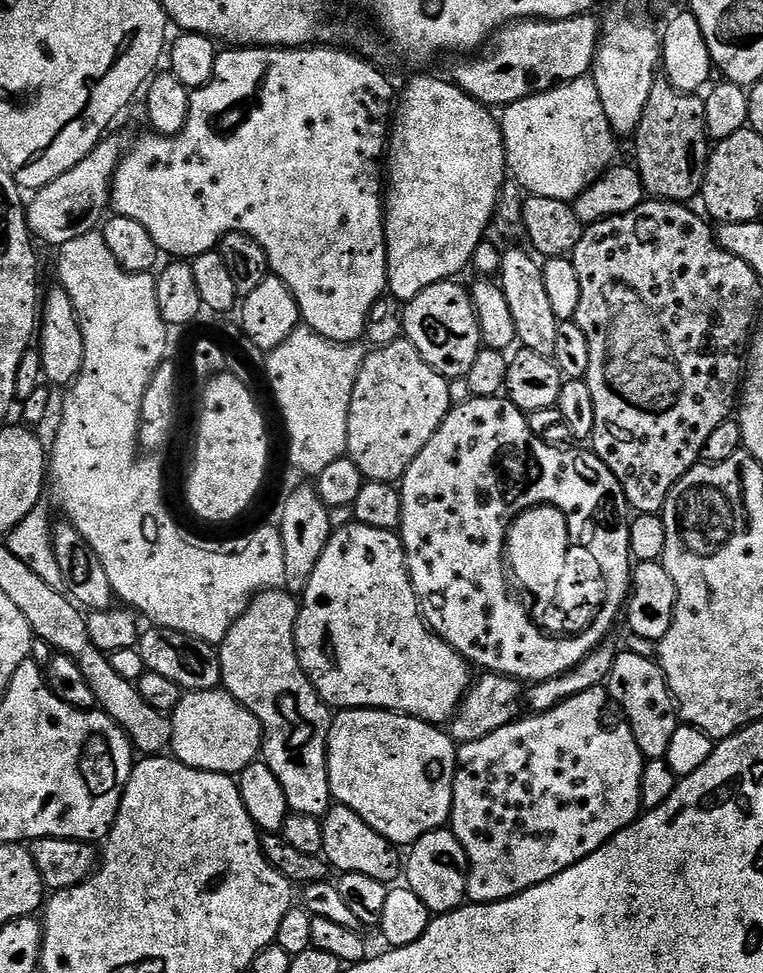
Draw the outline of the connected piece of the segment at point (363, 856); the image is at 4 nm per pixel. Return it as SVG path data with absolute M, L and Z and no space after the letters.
M336 804L329 808L328 813L322 817L324 829L322 842L324 843L323 857L337 873L353 872L366 874L366 878L381 880L383 884L391 885L392 879L402 872L402 856L399 856L397 845L391 844L382 834L378 834L354 810Z

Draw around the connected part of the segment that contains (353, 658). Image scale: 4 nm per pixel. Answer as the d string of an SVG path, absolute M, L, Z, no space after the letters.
M355 522L341 528L339 525L328 539L326 550L322 550L322 558L318 558L314 574L310 574L299 605L296 653L302 670L325 704L336 710L381 708L383 712L398 712L437 726L455 716L474 676L468 673L468 661L424 623L410 582L404 543L396 532Z

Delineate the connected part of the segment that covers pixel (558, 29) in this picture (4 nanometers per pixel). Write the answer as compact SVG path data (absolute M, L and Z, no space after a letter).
M585 14L583 16L575 16L574 18L566 18L565 20L538 20L535 18L525 18L510 24L505 24L499 32L491 37L490 42L485 43L475 54L469 55L456 69L450 73L451 79L464 91L467 96L472 96L478 103L485 106L493 106L492 104L500 104L499 106L507 106L518 102L522 98L530 98L537 96L543 92L548 92L551 88L556 87L558 82L567 82L569 80L577 80L583 76L588 76L592 67L592 59L596 56L596 46L600 42L600 33L602 24L599 19L595 20L595 15Z

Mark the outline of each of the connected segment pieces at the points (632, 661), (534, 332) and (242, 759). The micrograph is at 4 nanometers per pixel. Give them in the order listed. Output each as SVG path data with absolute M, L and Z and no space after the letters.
M627 650L617 651L606 687L609 701L628 721L634 742L638 742L638 750L644 755L645 761L664 759L666 750L670 750L670 738L674 738L674 730L678 727L678 713L659 663Z
M508 246L503 249L498 273L500 289L502 294L506 294L506 302L510 306L510 314L514 318L516 339L520 348L534 350L534 354L552 356L561 320L550 307L541 261L531 251L523 252L522 249L516 247L520 246Z
M211 688L201 692L184 692L178 706L170 713L172 743L170 752L186 766L203 772L238 774L246 766L257 763L262 752L262 729L258 718L246 706L242 706L226 690Z

